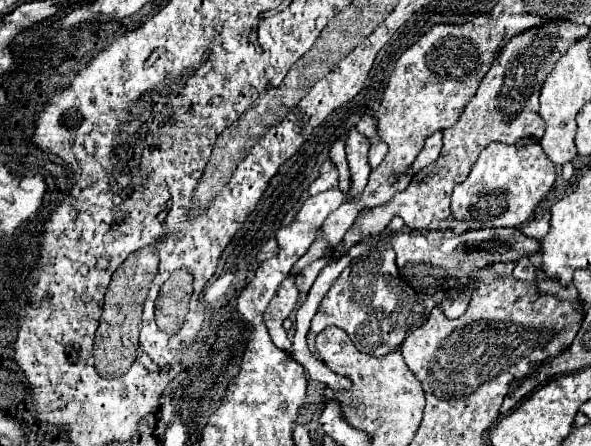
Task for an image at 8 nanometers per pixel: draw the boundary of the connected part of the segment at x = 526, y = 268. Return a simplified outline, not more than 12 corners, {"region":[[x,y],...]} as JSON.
{"region":[[531,258],[517,261],[512,275],[516,279],[535,280],[536,268]]}

